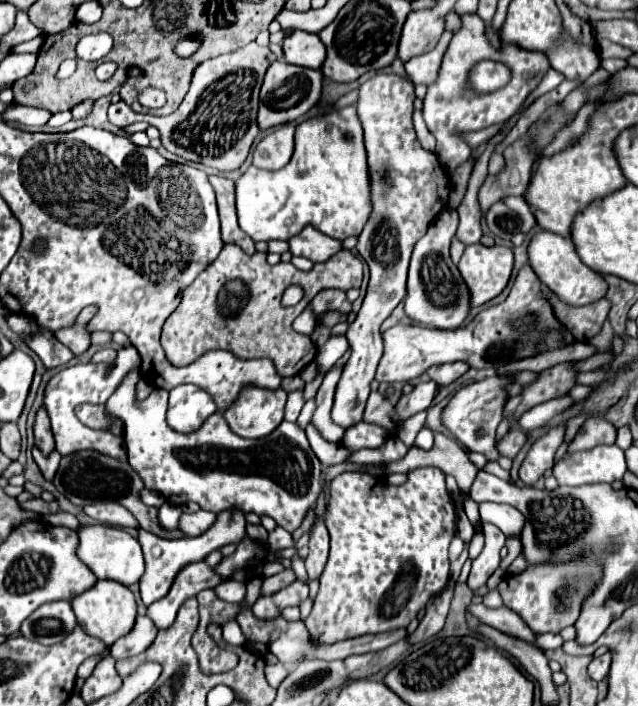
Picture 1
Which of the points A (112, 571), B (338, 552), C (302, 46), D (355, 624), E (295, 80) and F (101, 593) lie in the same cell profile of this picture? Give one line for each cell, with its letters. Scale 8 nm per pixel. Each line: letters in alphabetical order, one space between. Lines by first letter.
A
B D
C
E
F

